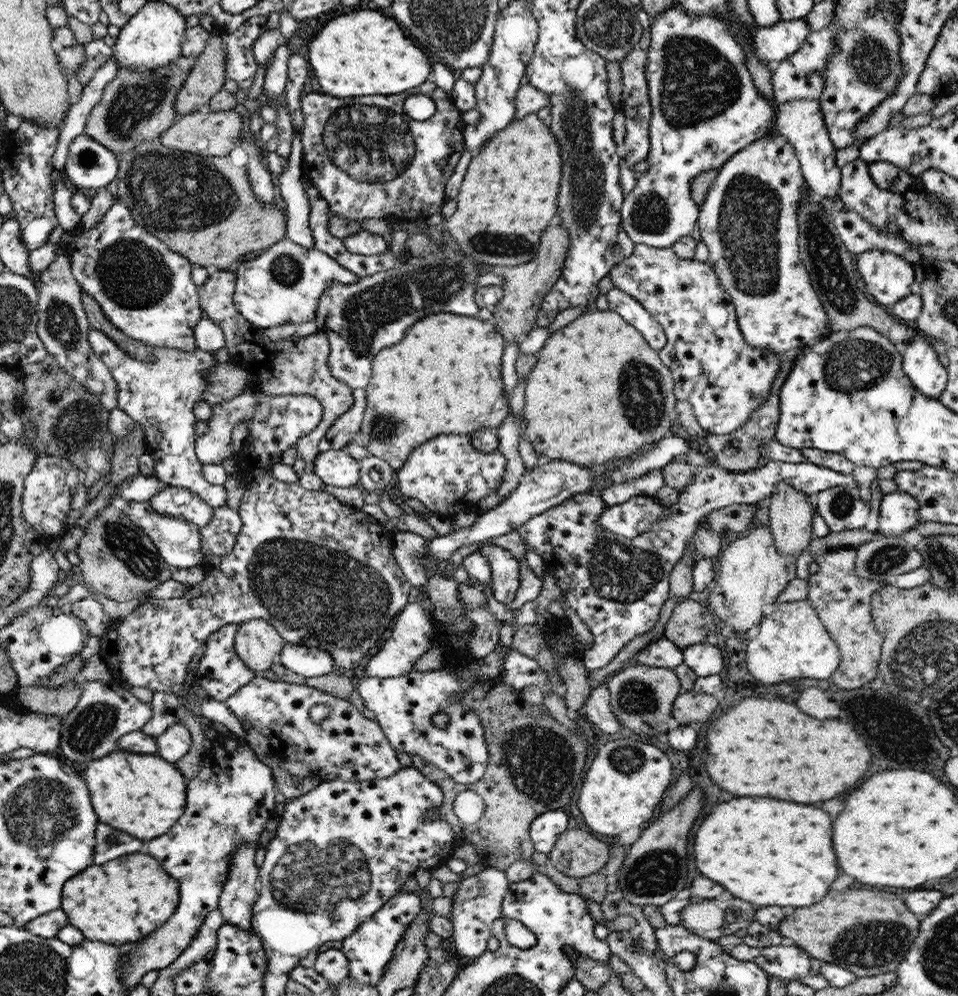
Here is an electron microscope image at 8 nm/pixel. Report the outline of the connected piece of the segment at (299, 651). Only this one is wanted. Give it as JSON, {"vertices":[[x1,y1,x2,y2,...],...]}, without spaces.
{"vertices":[[285,643,278,658,286,669,292,670,306,679,337,671,332,654,326,650,306,645]]}

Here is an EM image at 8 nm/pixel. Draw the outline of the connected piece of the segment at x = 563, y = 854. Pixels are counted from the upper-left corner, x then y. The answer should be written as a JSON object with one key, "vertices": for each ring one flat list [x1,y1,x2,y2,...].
{"vertices":[[567,828,549,853,549,862,568,877,598,873,609,862,612,847,583,829]]}

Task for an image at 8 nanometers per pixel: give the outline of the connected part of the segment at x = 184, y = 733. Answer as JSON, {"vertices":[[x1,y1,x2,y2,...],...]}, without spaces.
{"vertices":[[176,720,174,726,156,737,156,743,158,743,156,754,175,764,188,754,193,738,194,735,186,728,186,724,182,720]]}

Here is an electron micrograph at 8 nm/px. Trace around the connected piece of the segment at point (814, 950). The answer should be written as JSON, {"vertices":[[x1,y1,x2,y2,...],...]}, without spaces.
{"vertices":[[832,890,822,902,808,906,808,908,796,908,794,914,786,916,778,926,780,935,792,945,804,949,814,963,811,964,810,975,820,974,820,962,834,962,837,966,844,966,845,970,856,974,858,979,866,976,877,976,895,972,900,962,905,960,906,953,920,928,920,918,906,908,906,904,892,892,880,892,880,890]]}

